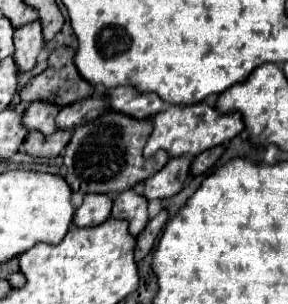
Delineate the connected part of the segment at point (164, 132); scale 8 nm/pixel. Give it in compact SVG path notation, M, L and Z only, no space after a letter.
M200 101L196 105L168 105L168 109L160 111L152 119L154 119L154 131L150 143L146 143L144 157L152 157L158 149L166 149L170 157L180 157L180 155L196 157L198 153L214 145L230 141L244 129L240 113L220 113L214 105L208 105L206 101Z

